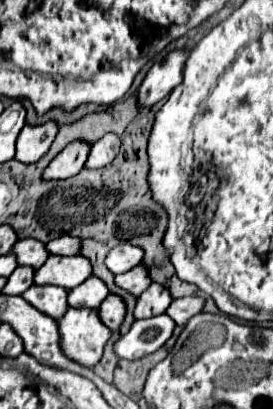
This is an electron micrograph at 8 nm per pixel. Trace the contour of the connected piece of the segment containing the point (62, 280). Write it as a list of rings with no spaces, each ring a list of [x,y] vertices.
[[[83,255],[49,257],[45,265],[35,271],[33,283],[35,285],[57,285],[69,291],[89,277],[91,277],[91,263]]]

